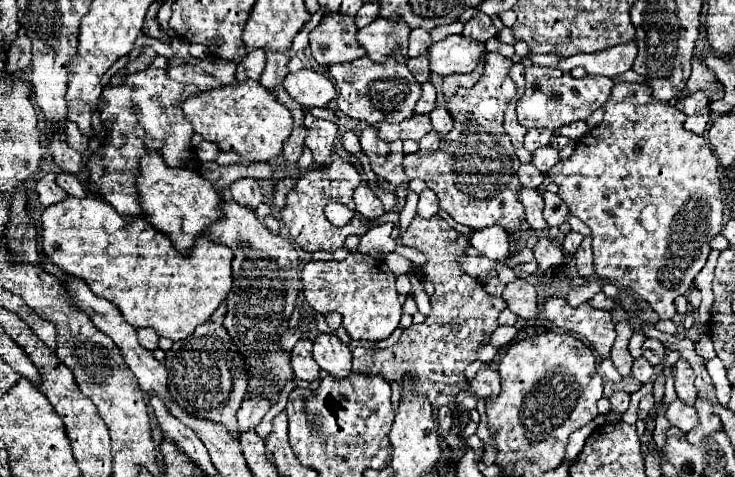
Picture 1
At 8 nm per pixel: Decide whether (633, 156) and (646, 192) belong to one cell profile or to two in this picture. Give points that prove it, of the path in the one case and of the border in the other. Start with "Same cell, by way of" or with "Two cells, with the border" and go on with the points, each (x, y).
Same cell, by way of (639, 189)

